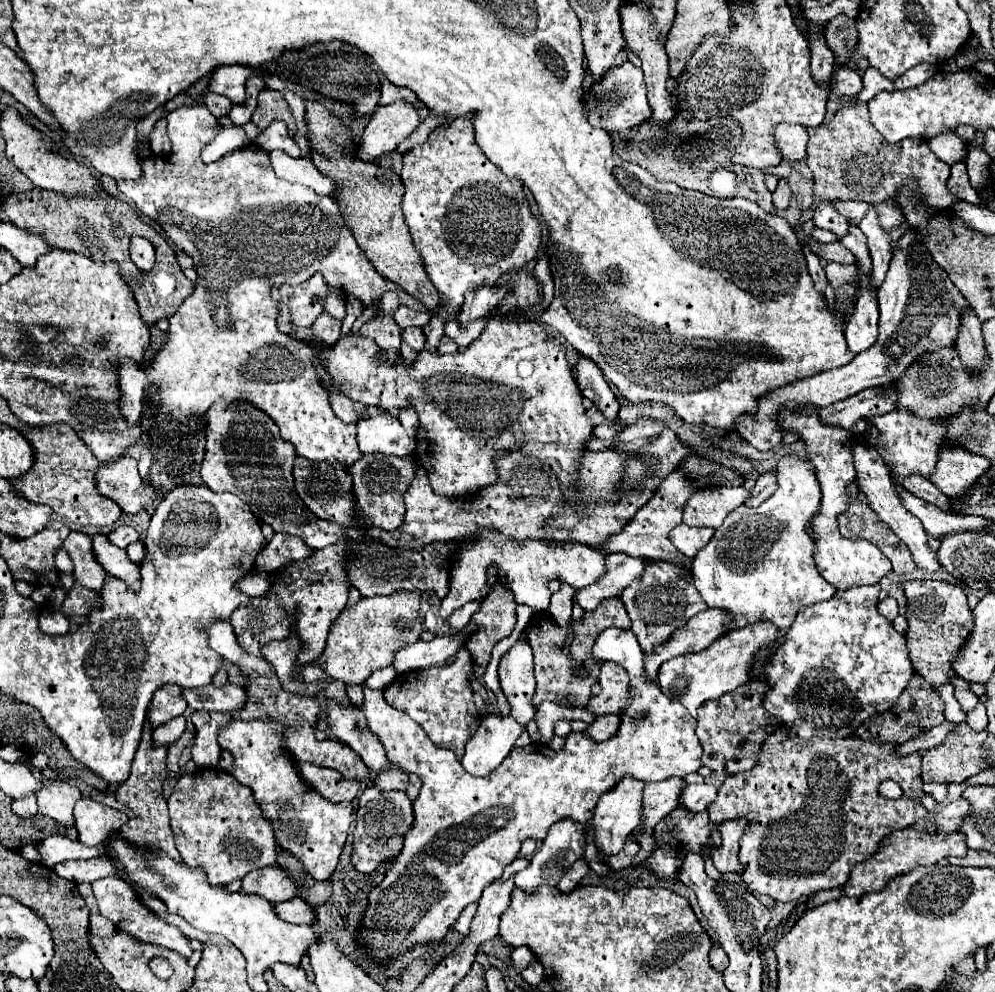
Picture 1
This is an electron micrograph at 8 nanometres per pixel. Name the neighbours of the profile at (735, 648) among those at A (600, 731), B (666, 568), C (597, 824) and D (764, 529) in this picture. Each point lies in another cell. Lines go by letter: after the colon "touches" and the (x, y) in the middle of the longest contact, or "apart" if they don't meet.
A: touches (609, 738)
B: touches (637, 640)
C: touches (612, 790)
D: touches (754, 623)

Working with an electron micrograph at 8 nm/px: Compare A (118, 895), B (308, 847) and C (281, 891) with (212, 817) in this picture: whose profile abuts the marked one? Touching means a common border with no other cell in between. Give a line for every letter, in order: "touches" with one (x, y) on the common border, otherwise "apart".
A: apart
B: touches (257, 805)
C: touches (257, 869)

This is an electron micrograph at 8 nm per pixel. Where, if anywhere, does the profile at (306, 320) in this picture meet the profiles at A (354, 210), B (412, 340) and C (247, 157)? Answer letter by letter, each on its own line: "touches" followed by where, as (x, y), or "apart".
A: apart
B: apart
C: touches (308, 279)

